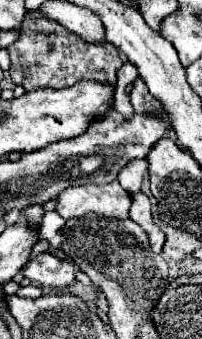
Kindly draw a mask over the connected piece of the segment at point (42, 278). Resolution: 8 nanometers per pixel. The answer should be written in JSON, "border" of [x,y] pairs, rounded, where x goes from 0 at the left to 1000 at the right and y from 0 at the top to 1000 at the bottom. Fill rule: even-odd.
{"border":[[[208,746],[168,770],[149,770],[119,788],[119,817],[139,817],[149,829],[208,847],[248,847],[287,858],[317,858],[376,829],[366,776],[347,764],[287,764],[238,746]]]}

